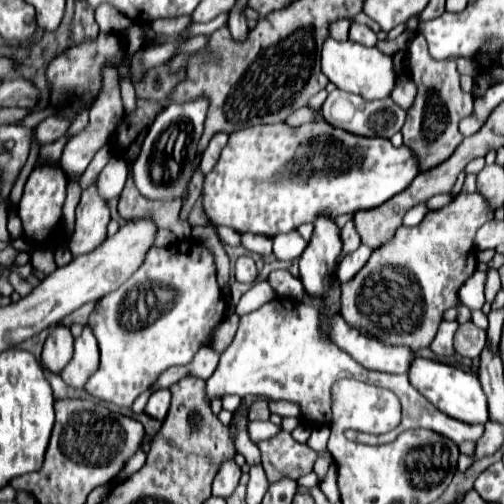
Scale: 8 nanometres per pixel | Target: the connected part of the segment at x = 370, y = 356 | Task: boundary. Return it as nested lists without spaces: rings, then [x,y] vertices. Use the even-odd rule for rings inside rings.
[[[335,315],[331,323],[331,337],[339,349],[349,353],[365,369],[383,373],[407,373],[413,359],[413,351],[407,347],[393,347],[377,339],[367,339],[357,329],[349,327],[341,315]]]

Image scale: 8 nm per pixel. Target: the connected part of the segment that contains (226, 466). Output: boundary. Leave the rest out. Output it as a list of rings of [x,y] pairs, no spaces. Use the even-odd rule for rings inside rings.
[[[233,459],[225,461],[213,481],[213,495],[223,497],[223,499],[231,497],[239,485],[239,479],[241,479],[241,469],[237,467],[237,463]]]

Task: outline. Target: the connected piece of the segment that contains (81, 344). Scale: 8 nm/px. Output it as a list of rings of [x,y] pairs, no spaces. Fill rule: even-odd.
[[[85,327],[81,337],[75,341],[75,355],[69,365],[61,371],[63,381],[73,389],[83,389],[85,381],[97,371],[99,347],[91,329]]]

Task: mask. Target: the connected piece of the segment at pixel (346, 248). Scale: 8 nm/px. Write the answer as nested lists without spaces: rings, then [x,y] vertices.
[[[347,221],[347,225],[341,229],[341,241],[343,241],[343,251],[341,251],[341,257],[337,259],[337,263],[341,263],[345,255],[353,253],[353,251],[359,247],[359,243],[361,243],[361,241],[359,241],[359,235],[357,235],[357,231],[355,231],[353,221]]]

